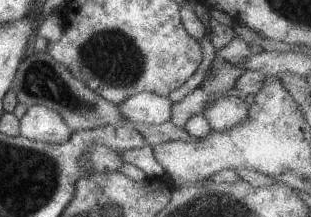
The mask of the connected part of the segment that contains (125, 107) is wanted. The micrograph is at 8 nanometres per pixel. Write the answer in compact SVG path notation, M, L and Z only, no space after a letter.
M140 92L116 104L119 114L132 124L161 124L169 121L173 103L168 96Z

